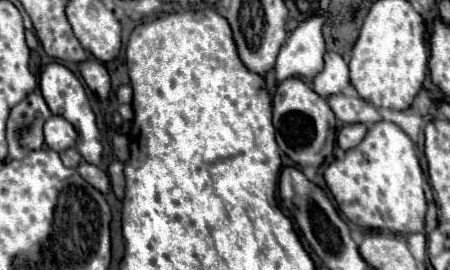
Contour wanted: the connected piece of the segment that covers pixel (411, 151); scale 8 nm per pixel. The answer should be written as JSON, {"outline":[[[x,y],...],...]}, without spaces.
{"outline":[[[382,120],[375,123],[357,147],[347,151],[343,159],[333,161],[325,169],[325,183],[331,189],[341,213],[359,227],[391,229],[391,231],[405,233],[405,235],[423,231],[427,201],[423,195],[423,169],[419,163],[419,155],[417,155],[417,149],[411,137],[399,125],[391,121]]]}

